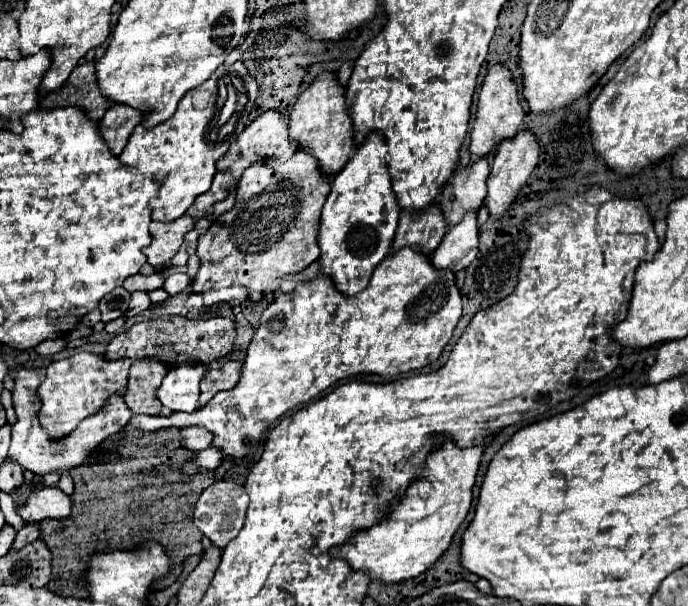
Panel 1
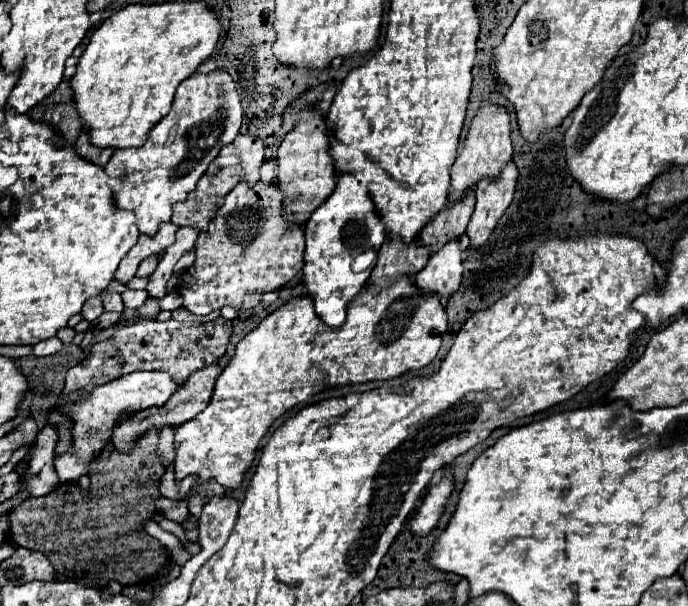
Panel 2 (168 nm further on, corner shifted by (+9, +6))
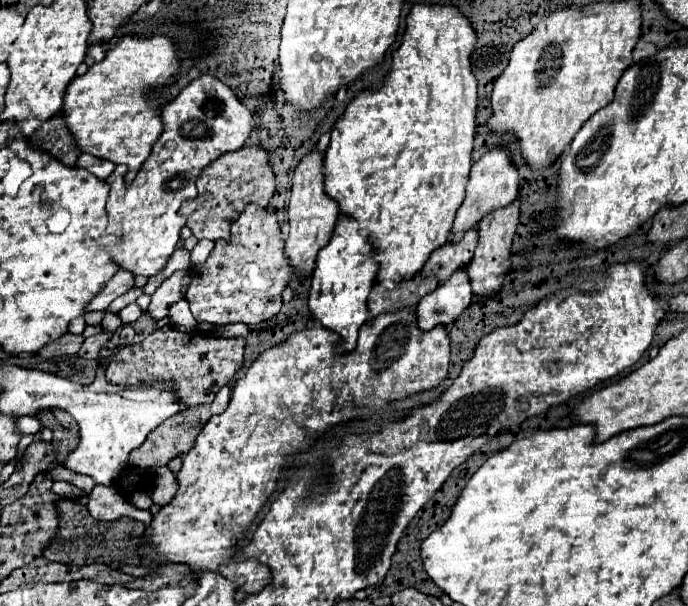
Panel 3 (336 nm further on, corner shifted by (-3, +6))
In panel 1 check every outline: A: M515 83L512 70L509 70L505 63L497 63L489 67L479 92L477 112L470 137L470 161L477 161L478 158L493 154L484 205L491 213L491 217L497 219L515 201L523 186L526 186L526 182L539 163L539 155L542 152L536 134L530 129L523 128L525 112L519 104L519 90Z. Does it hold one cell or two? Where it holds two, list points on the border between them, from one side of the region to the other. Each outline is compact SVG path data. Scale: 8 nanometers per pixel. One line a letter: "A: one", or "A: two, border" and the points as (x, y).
A: two, border (522, 128), (511, 137), (503, 139), (497, 145), (493, 154)

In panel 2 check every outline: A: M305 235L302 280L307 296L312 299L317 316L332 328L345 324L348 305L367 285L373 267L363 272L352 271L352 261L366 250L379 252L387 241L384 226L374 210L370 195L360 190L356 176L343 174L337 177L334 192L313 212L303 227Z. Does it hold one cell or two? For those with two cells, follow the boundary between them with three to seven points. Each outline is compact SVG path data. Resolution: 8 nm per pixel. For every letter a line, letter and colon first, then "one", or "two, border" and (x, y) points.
A: one

